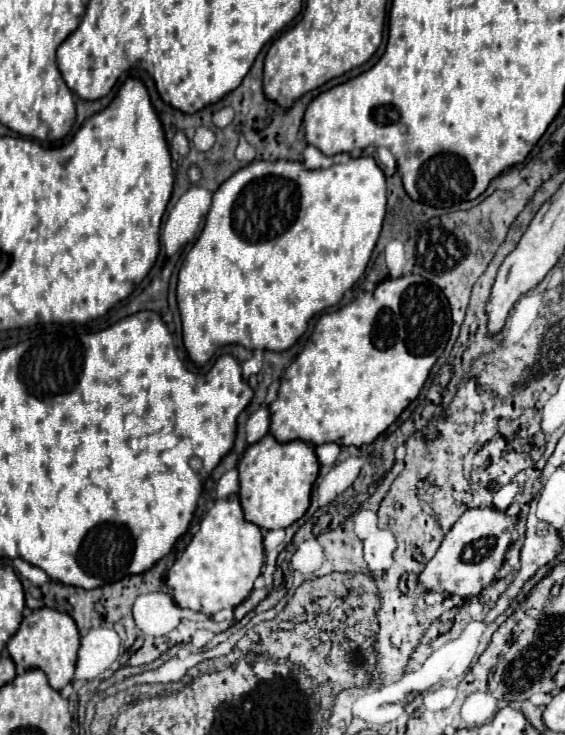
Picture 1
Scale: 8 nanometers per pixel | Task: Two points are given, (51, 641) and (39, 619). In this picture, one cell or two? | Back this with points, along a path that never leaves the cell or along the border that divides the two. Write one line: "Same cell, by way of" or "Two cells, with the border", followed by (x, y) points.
Same cell, by way of (49, 633)

